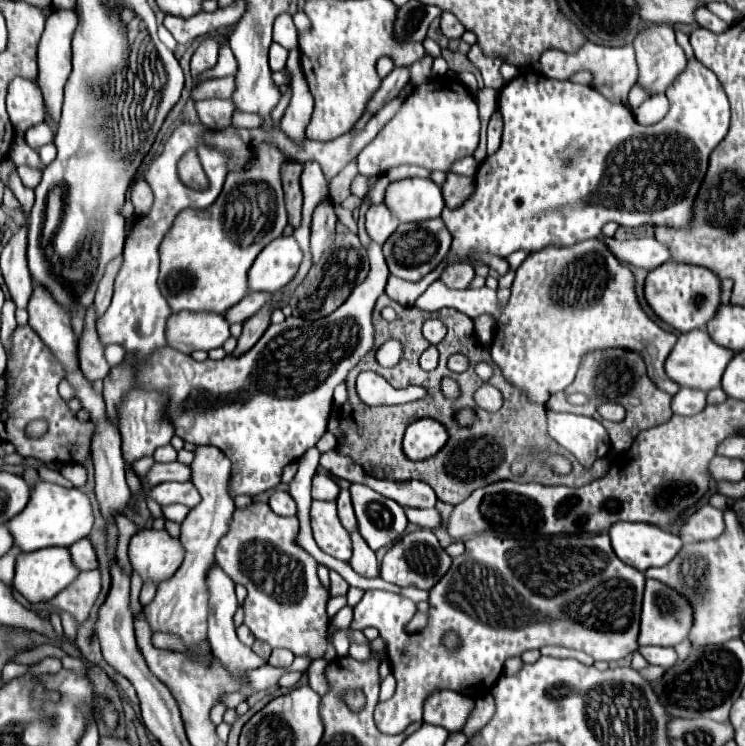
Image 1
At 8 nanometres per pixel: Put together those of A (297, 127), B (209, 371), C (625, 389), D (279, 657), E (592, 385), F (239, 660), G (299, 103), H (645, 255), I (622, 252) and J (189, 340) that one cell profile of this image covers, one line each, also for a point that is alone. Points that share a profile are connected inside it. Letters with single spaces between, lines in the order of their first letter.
A G
B
C E
D
F
H I
J

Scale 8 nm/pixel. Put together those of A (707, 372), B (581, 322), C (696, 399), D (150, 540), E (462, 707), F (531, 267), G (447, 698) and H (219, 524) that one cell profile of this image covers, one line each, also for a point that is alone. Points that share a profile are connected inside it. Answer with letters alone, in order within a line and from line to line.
A
B F
C
D
E G
H

